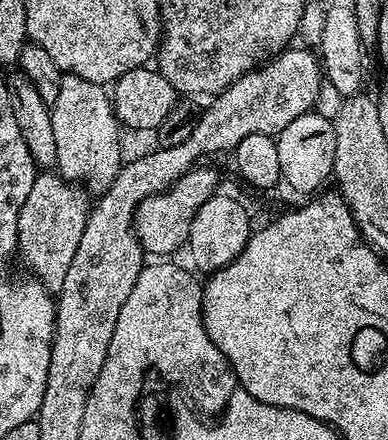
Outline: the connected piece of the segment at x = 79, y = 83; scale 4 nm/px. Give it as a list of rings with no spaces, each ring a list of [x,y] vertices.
[[[64,75],[57,87],[57,99],[51,104],[53,119],[53,136],[57,142],[57,172],[64,181],[72,182],[82,187],[88,194],[100,195],[113,183],[124,164],[125,156],[119,150],[119,132],[121,126],[115,118],[113,97],[104,86],[89,83],[89,79],[81,79]]]

